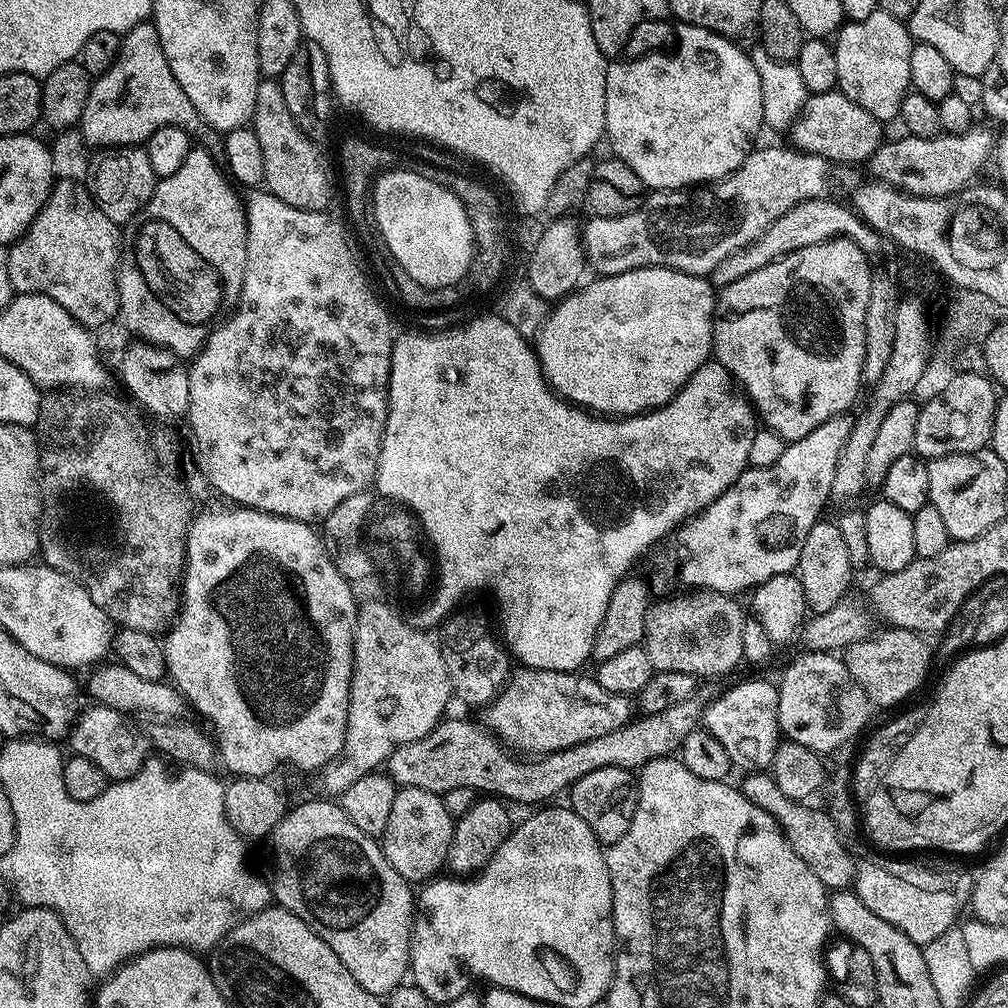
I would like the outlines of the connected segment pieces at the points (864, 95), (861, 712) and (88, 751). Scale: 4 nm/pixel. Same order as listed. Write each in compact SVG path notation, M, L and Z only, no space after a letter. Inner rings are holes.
M879 10L870 18L845 23L835 33L834 47L838 58L838 90L850 102L870 110L882 122L895 121L900 115L902 98L910 91L910 54L912 35L905 21Z
M807 650L788 664L784 677L778 680L778 718L781 733L787 739L806 746L812 752L827 754L852 740L868 720L868 695L854 682L847 663L832 652Z
M104 704L91 706L77 715L67 737L66 743L77 756L90 758L108 775L109 781L128 780L144 765L150 756L148 737L134 725L128 724L129 717L125 713L108 708Z

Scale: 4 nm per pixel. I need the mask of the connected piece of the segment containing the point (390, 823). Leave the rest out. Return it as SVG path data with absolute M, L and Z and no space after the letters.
M400 788L394 798L394 807L390 809L390 819L386 821L386 830L382 837L384 856L390 862L390 866L394 866L394 870L398 870L398 874L402 874L404 880L427 882L447 865L448 851L452 845L453 827L454 818L447 812L441 793L417 788Z

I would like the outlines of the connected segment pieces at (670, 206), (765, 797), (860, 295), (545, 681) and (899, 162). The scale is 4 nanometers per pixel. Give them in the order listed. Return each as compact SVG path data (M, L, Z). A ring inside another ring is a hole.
M795 146L788 148L753 147L748 157L730 175L715 183L709 182L687 188L656 190L645 199L644 205L625 216L593 215L588 225L583 225L584 255L589 269L600 276L617 276L635 268L673 268L692 276L707 277L727 256L753 244L766 229L786 210L798 206L803 200L819 200L825 195L824 183L828 180L829 161L804 152Z
M752 770L745 776L748 777L742 783L744 796L754 802L754 806L766 810L766 814L770 814L770 818L778 822L798 858L802 858L802 862L806 862L806 866L810 866L810 870L818 874L824 887L829 890L847 889L853 883L858 860L848 853L849 845L842 839L831 815L825 809L823 812L820 808L811 808L811 803L786 798L786 794L782 794L782 789L778 787L778 782L774 782L774 778L767 771Z
M827 240L818 246L806 246L797 252L786 254L780 260L770 262L770 266L762 266L762 270L754 270L754 274L746 274L746 278L738 278L738 282L730 282L719 289L716 301L716 315L712 326L712 351L715 363L726 366L728 373L735 378L737 385L745 396L752 401L753 409L758 413L763 427L772 429L786 442L801 440L810 434L810 430L818 430L822 422L830 422L830 418L845 415L848 407L856 400L862 389L862 362L866 354L866 308L870 306L870 286L874 272L868 269L869 257L854 242L849 240Z
M525 667L519 671L517 676L515 673L511 677L490 711L495 735L503 738L513 749L521 748L516 749L521 753L566 750L570 746L590 742L590 738L602 738L602 734L610 734L610 730L618 730L634 719L633 697L615 696L591 675L580 676L584 674L579 671L555 672Z
M973 126L964 132L944 132L934 138L918 138L907 134L901 140L886 142L872 155L870 167L873 175L903 188L916 196L955 197L977 179L984 163L994 156L994 132Z

